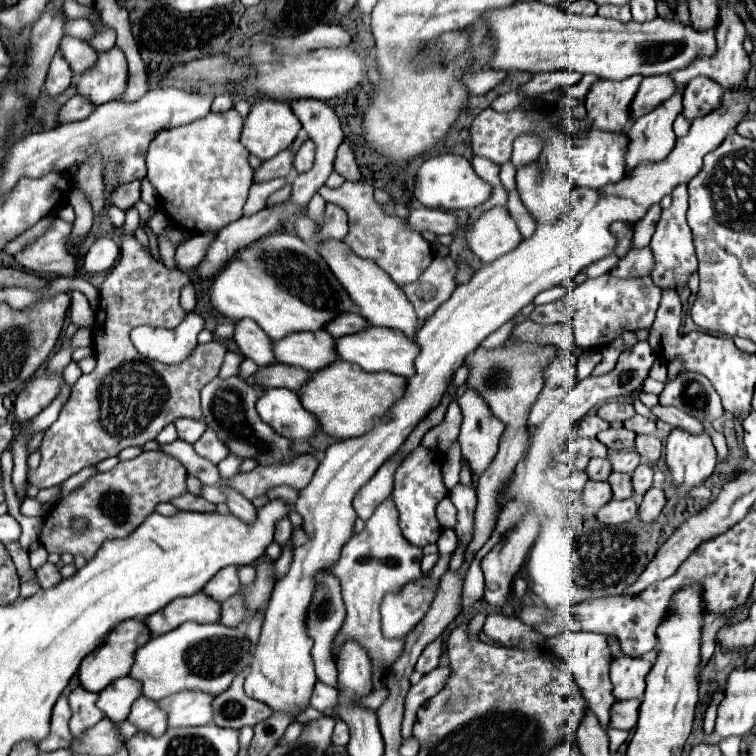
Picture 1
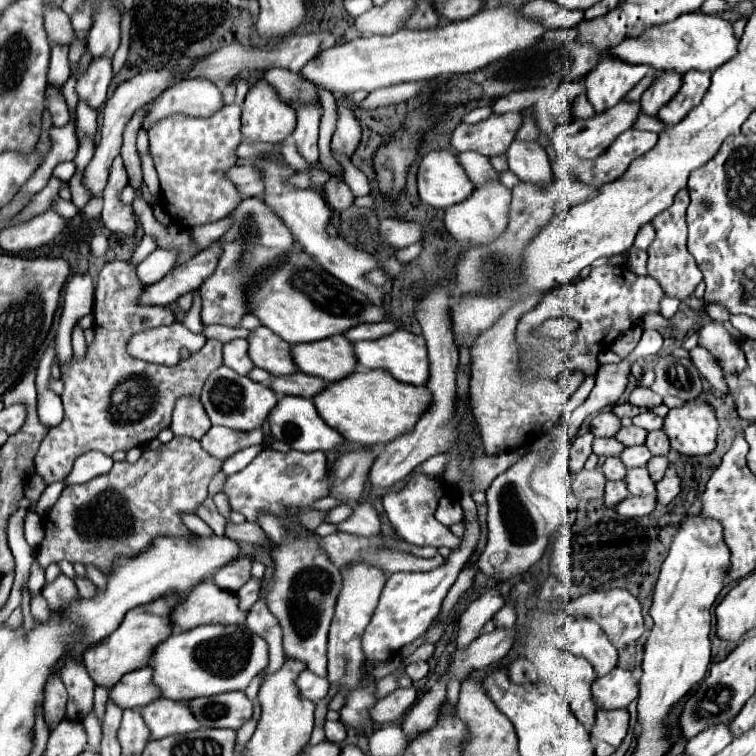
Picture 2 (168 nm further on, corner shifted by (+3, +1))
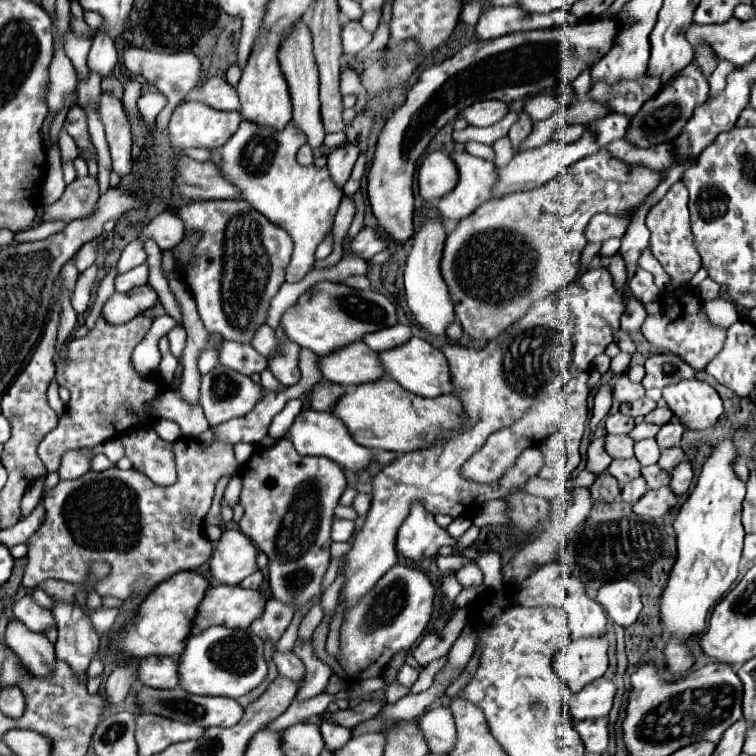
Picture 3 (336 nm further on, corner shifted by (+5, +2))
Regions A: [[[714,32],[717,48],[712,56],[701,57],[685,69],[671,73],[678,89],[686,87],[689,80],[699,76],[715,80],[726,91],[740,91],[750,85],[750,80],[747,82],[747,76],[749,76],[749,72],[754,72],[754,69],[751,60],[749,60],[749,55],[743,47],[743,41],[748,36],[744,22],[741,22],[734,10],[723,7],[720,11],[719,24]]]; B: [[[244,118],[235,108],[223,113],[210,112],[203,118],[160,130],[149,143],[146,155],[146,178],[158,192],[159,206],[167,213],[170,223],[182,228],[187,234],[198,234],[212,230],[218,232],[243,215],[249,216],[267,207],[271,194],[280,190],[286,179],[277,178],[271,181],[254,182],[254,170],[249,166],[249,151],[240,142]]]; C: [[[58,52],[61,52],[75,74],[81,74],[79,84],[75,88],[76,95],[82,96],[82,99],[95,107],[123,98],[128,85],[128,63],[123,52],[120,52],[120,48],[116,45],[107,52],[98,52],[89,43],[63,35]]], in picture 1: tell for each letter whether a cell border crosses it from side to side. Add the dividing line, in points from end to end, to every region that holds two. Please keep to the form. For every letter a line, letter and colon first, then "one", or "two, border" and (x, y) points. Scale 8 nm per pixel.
A: one
B: two, border (254, 183), (248, 189), (246, 200), (242, 207), (243, 214)
C: two, border (98, 52), (97, 62), (82, 75)

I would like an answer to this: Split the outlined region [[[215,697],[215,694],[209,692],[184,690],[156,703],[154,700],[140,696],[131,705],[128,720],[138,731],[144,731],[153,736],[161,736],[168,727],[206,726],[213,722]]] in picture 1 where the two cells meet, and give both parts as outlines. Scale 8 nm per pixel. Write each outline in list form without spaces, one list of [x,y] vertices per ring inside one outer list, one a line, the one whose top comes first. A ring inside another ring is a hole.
[[[184,690],[159,700],[159,707],[168,715],[168,727],[196,727],[212,724],[216,695]]]
[[[140,696],[131,705],[128,720],[138,731],[144,731],[153,736],[161,736],[168,728],[168,715],[159,703]]]

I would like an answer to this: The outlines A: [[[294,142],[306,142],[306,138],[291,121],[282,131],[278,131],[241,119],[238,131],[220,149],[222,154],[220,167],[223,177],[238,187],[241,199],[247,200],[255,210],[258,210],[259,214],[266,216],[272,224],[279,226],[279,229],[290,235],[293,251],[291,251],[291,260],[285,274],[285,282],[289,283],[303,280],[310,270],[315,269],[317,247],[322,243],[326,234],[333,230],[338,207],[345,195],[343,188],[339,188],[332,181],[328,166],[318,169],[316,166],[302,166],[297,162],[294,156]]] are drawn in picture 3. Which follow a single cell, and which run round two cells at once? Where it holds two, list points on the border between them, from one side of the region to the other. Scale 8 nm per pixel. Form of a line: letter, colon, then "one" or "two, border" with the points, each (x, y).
A: one

